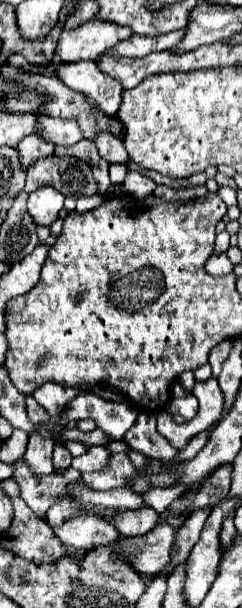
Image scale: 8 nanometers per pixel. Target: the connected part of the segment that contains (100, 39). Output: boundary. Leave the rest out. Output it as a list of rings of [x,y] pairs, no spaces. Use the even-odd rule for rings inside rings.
[[[91,19],[73,31],[63,31],[55,55],[59,55],[59,59],[65,63],[83,61],[83,59],[95,61],[101,53],[113,49],[131,35],[133,31],[127,27]]]

